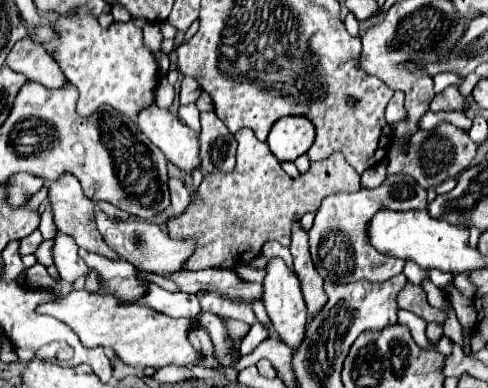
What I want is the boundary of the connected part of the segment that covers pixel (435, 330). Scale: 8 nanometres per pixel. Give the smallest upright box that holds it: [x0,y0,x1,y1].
[427,323,443,345]

